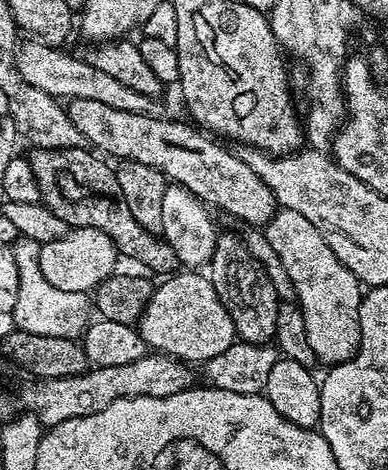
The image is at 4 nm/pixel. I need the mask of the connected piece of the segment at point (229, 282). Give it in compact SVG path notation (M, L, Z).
M218 232L215 251L207 266L209 272L208 284L218 297L219 303L231 317L234 331L240 340L256 345L268 345L275 335L275 315L279 298L271 279L263 271L263 267L247 251L243 239L236 232Z

